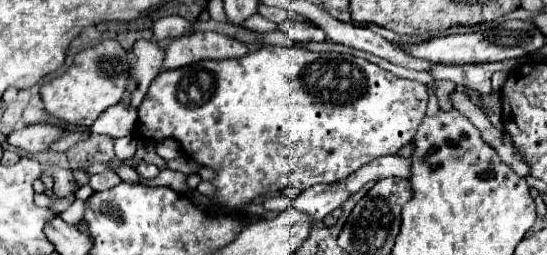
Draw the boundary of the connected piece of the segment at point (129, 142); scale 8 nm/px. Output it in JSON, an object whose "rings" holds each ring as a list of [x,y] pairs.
{"rings":[[[133,135],[116,139],[114,143],[116,157],[120,160],[131,158],[136,152],[137,143],[138,139]]]}

